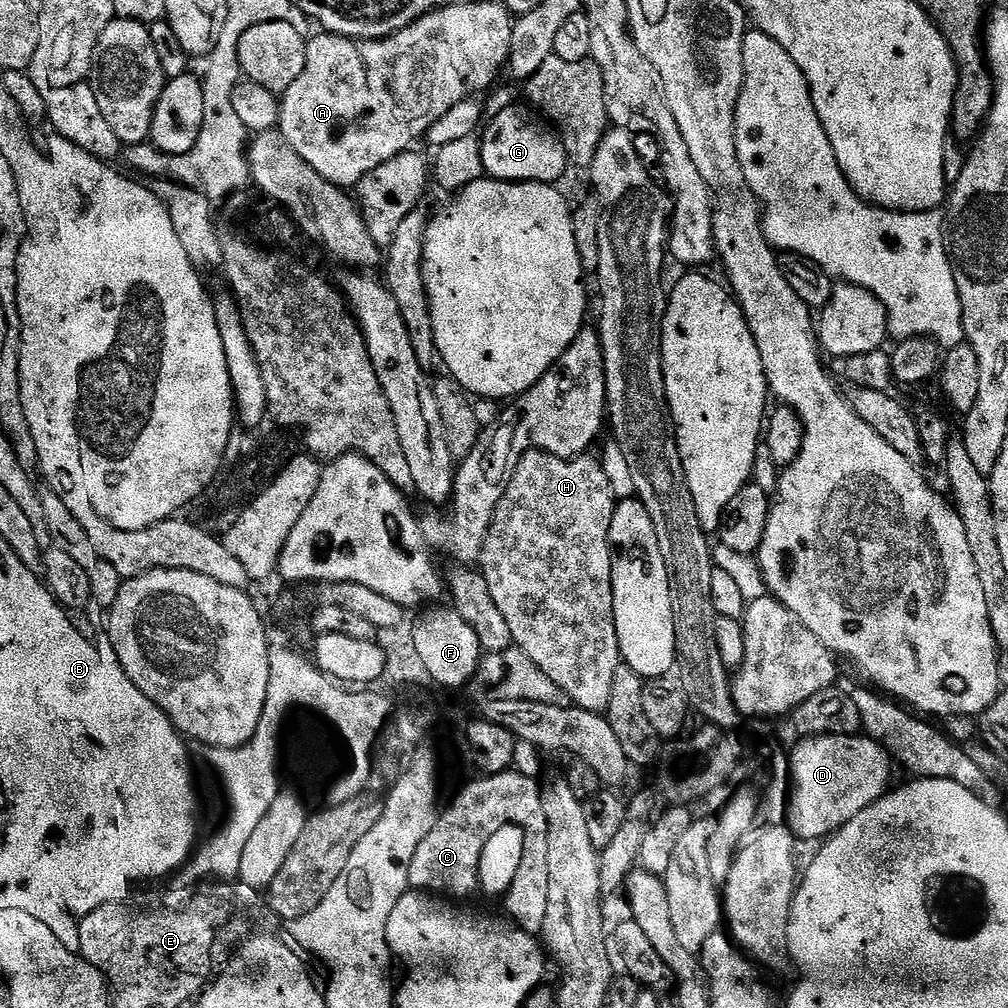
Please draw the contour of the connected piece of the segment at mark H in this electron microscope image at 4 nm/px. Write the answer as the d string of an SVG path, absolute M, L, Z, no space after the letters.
M529 450L519 457L515 465L516 473L511 473L507 481L504 497L498 502L496 513L492 516L492 525L488 528L488 537L484 543L484 549L480 555L478 564L482 569L482 575L486 578L486 586L490 586L490 595L498 605L498 610L506 618L506 626L510 626L512 643L520 648L558 686L558 690L564 692L565 697L575 707L588 712L603 713L610 702L610 690L614 681L614 672L622 663L620 647L618 646L618 634L614 622L614 590L612 589L612 547L610 546L610 522L614 518L614 510L618 503L614 490L610 490L610 478L606 478L606 470L599 459L577 458L575 460L560 460L557 456L551 456L548 452Z

